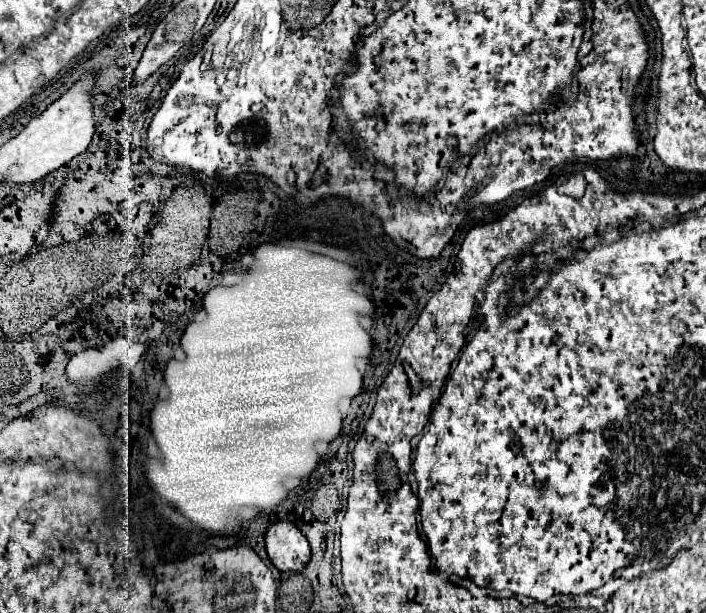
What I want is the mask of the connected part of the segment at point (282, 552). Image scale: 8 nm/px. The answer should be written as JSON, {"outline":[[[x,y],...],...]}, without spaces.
{"outline":[[[279,521],[269,527],[265,533],[265,547],[271,563],[279,571],[299,573],[311,559],[309,541],[293,523],[287,521]]]}

